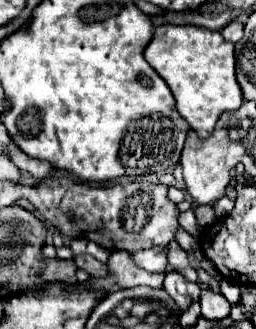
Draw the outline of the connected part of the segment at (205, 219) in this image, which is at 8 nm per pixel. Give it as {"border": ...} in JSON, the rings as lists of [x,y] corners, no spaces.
{"border":[[[200,205],[194,209],[194,213],[201,227],[211,226],[216,222],[216,219],[218,220],[213,207],[210,205]]]}

